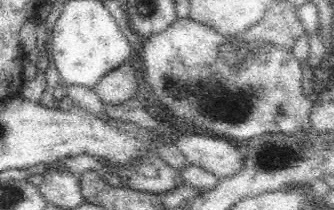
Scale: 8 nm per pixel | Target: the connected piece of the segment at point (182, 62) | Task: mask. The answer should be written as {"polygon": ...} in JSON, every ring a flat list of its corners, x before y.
{"polygon":[[188,17,177,18,160,34,141,41,142,54,138,64,142,73,141,78,145,78,152,94,168,110,172,110,178,118,193,122,198,127,196,132,202,134,225,137,236,143,244,142,264,132,298,134,302,128,311,126,309,114,315,104,311,97,306,97,302,93,302,68,293,54,283,52,272,44,266,44,254,58,248,59,232,71,219,58,219,47,224,45,224,42,226,39,208,25,202,25]]}

